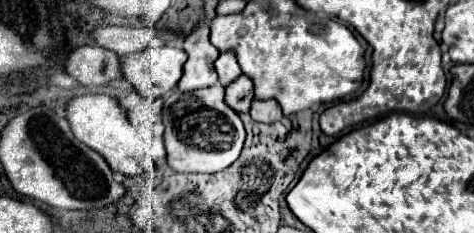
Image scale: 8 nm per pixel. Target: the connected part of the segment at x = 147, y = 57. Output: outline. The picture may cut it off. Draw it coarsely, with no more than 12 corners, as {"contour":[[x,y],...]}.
{"contour":[[173,46],[125,56],[123,76],[155,100],[177,86],[187,54]]}

